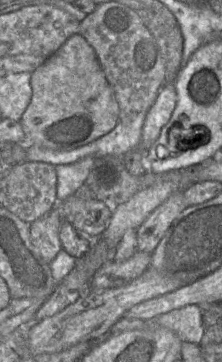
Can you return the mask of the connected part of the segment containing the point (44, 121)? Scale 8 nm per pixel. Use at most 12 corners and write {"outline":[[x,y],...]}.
{"outline":[[69,37],[31,73],[26,144],[71,150],[119,106],[93,47]]}

